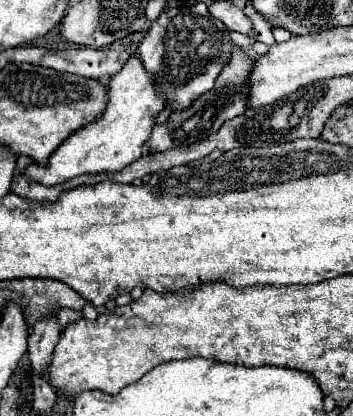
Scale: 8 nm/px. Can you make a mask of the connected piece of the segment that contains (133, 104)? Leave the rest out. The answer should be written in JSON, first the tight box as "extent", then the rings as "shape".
{"extent":[24,56,164,186],"shape":[[[138,56],[128,58],[124,68],[112,76],[108,88],[110,100],[104,116],[98,122],[80,128],[64,144],[60,144],[60,148],[50,156],[48,166],[28,166],[24,172],[26,178],[46,186],[56,186],[80,174],[122,170],[124,164],[132,164],[142,156],[144,144],[156,124],[156,118],[164,110],[164,98],[156,92],[156,84],[152,84],[152,74],[148,74]]]}

